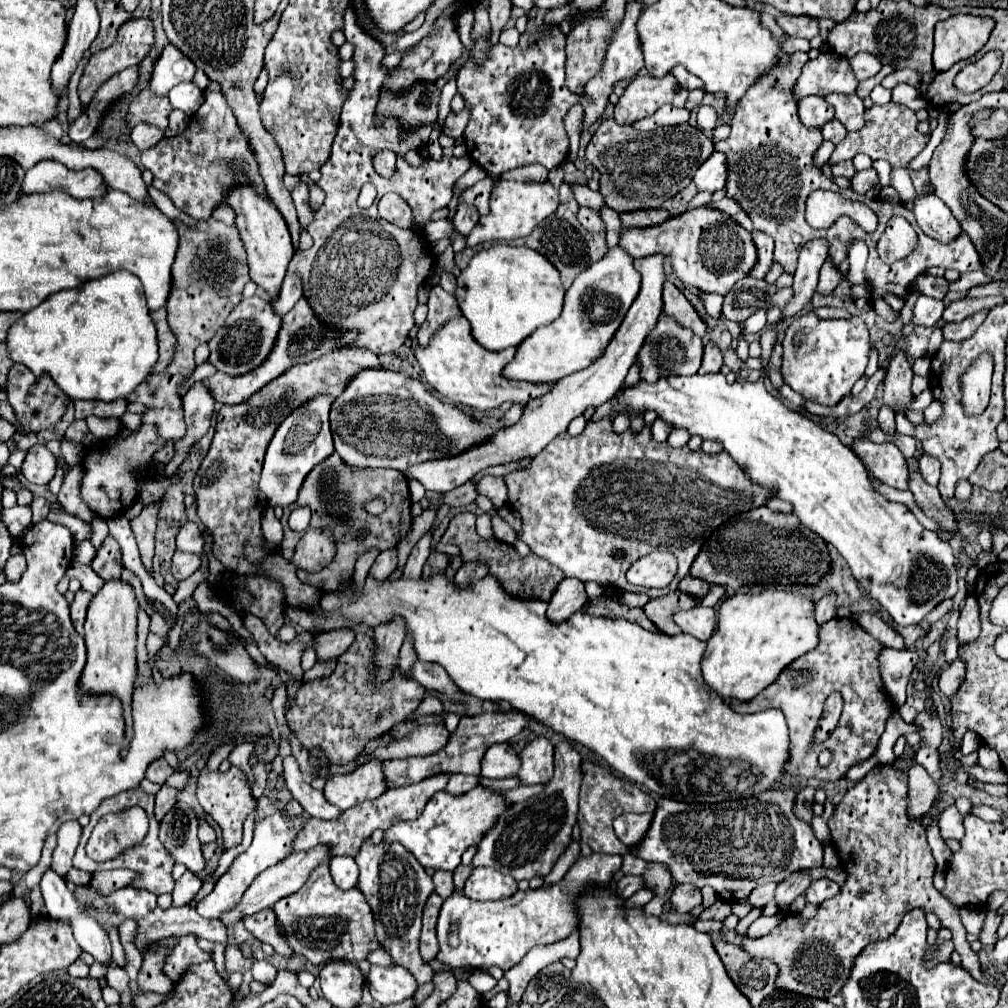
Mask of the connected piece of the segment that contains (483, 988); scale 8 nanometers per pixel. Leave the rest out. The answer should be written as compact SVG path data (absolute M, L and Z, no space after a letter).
M475 969L471 976L469 976L469 984L479 992L479 994L483 994L483 992L489 992L495 984L497 984L497 980L491 976L491 974L487 974L485 970Z

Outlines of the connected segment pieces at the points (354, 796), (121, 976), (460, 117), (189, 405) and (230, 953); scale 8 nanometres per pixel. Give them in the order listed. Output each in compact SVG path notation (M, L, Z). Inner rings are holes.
M369 760L351 774L329 776L325 784L325 798L341 810L347 810L363 800L373 800L387 790L383 776L383 760Z
M119 966L109 968L109 972L107 972L105 978L107 978L107 984L111 988L115 988L117 992L129 992L129 976L125 974L123 968L119 968Z
M463 108L459 114L451 111L447 116L447 120L445 120L443 132L447 136L453 136L453 138L463 138L467 122L469 122L469 108Z
M195 382L183 398L183 408L185 408L187 431L181 440L174 443L174 456L165 466L165 475L169 478L177 472L179 466L187 458L189 447L193 443L199 442L205 436L205 432L209 430L215 402L213 402L213 396L209 394L209 390L205 390L205 386L201 386L201 382Z
M229 946L225 950L225 970L229 974L233 974L233 972L247 972L251 968L251 964L253 964L253 960L243 958L239 946Z

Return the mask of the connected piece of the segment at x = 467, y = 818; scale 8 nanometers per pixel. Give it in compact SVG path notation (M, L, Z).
M477 786L461 796L453 796L447 790L437 792L419 818L413 822L397 822L385 832L387 842L401 842L407 850L415 854L423 868L433 870L455 870L461 864L461 854L469 846L477 846L481 838L497 824L497 818L511 806L503 792Z

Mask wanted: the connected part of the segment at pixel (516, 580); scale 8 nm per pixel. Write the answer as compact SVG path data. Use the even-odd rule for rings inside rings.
M461 512L455 514L449 522L447 532L441 538L443 544L453 544L461 550L463 562L483 562L489 568L489 574L495 576L501 584L501 588L519 600L541 600L549 602L553 592L557 590L559 582L565 578L561 570L557 570L553 564L545 562L543 558L537 558L537 554L529 554L529 560L519 556L517 550L511 544L499 542L499 540L485 540L475 532L475 514L473 512Z

